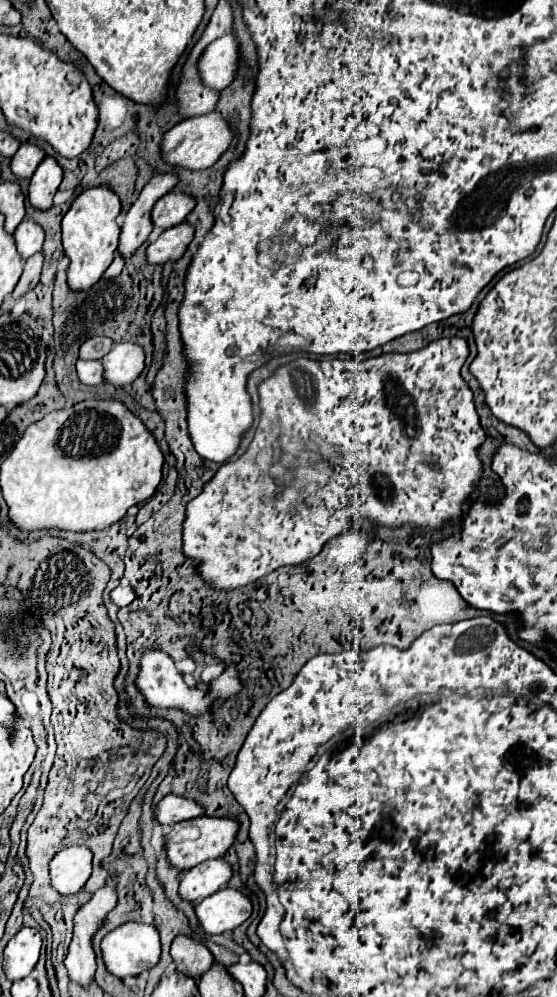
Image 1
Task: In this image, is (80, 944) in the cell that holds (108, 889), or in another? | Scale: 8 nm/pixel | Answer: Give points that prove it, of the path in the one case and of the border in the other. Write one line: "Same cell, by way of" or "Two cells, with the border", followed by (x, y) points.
Same cell, by way of (90, 917)

